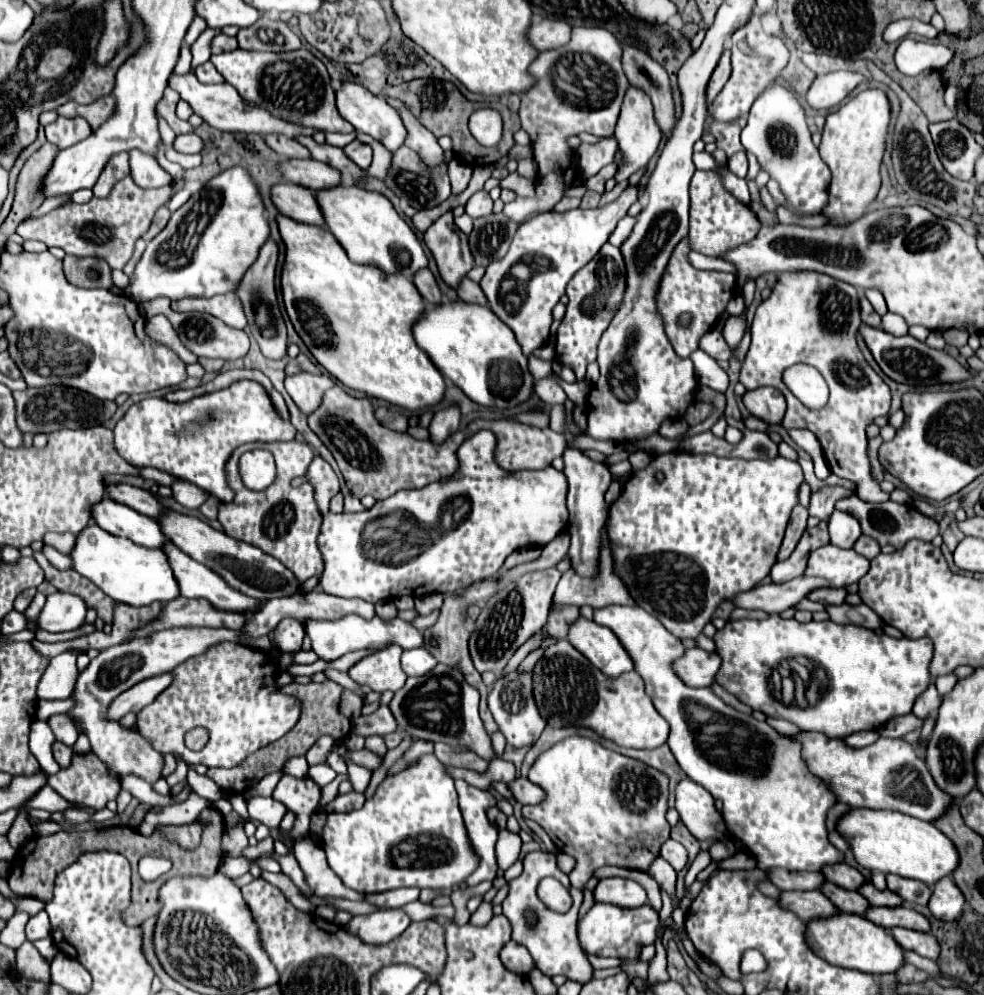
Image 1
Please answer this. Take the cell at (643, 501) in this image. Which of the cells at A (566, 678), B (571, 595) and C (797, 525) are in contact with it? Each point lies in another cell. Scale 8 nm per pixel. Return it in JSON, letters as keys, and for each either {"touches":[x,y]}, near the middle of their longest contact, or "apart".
{"A":"apart","B":{"touches":[615,566]},"C":{"touches":[784,532]}}

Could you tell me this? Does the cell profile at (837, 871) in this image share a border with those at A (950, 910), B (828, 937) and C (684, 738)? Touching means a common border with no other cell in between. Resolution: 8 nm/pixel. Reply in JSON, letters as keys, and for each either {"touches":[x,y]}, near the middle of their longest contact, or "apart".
{"A":"apart","B":"apart","C":{"touches":[831,863]}}

